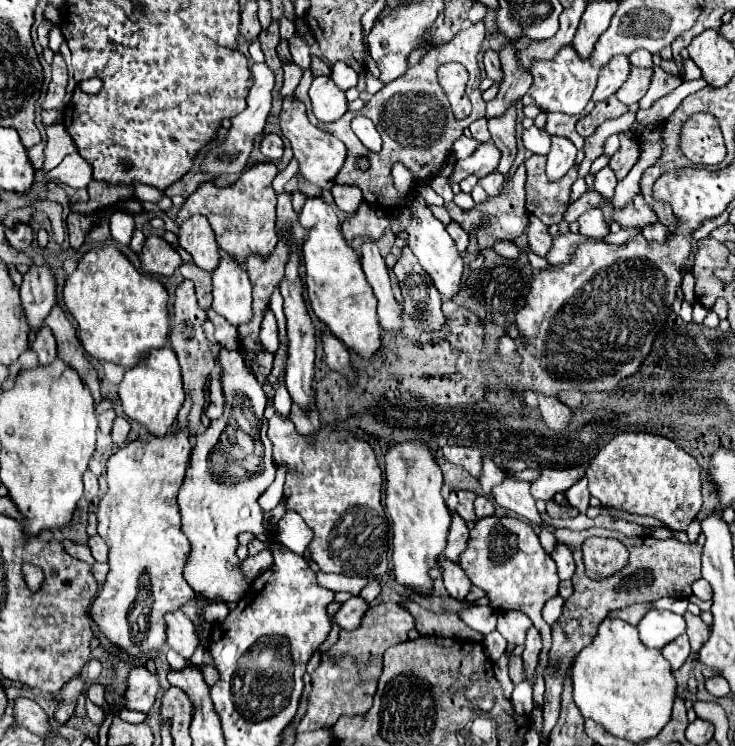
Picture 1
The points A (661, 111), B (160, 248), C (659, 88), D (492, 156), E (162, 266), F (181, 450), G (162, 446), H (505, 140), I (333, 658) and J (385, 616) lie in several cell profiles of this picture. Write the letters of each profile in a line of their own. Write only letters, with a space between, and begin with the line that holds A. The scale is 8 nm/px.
A
B E
C
D
F G
H
I J

